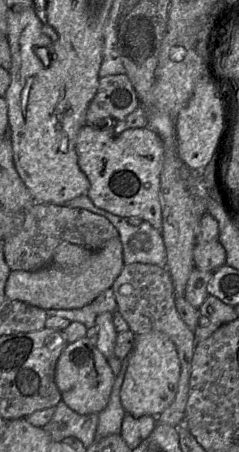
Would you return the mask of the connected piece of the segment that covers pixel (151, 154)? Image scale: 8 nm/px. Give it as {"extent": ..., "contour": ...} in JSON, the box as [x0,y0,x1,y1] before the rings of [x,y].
{"extent":[76,123,164,231],"contour":[[[86,123],[77,135],[76,151],[79,167],[90,182],[87,195],[96,207],[124,218],[140,217],[162,231],[160,174],[164,145],[153,129],[115,132],[114,128],[94,128]]]}

